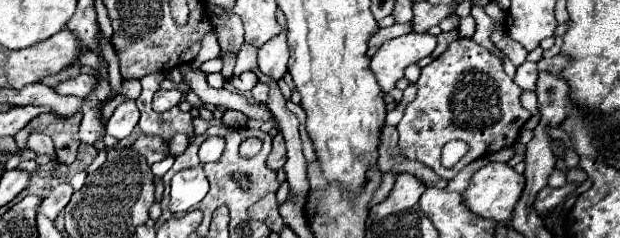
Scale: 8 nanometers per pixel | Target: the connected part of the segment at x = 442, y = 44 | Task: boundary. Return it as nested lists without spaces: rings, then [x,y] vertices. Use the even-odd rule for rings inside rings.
[[[454,29],[454,31],[448,31],[448,33],[440,33],[440,35],[438,35],[438,45],[436,45],[434,53],[432,53],[432,59],[440,57],[454,39],[458,39],[458,31],[456,31],[456,29]]]

